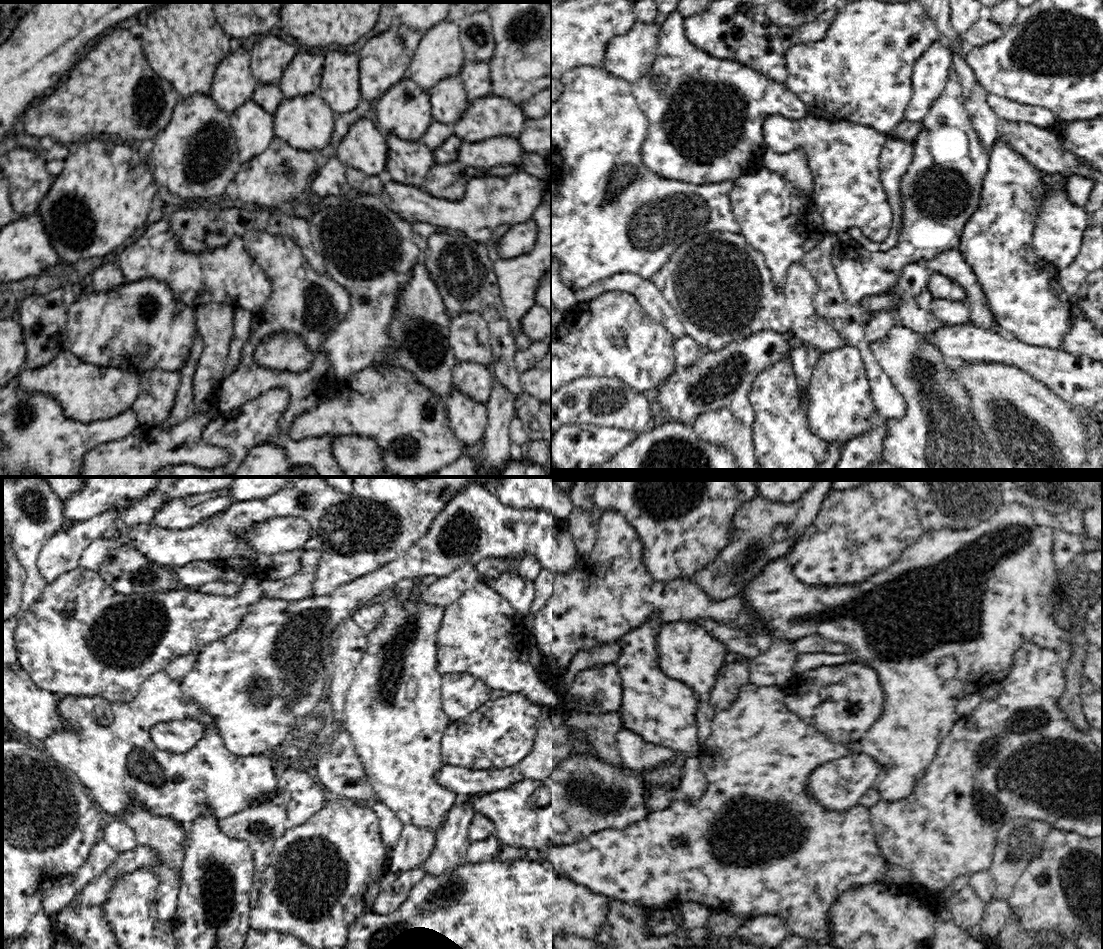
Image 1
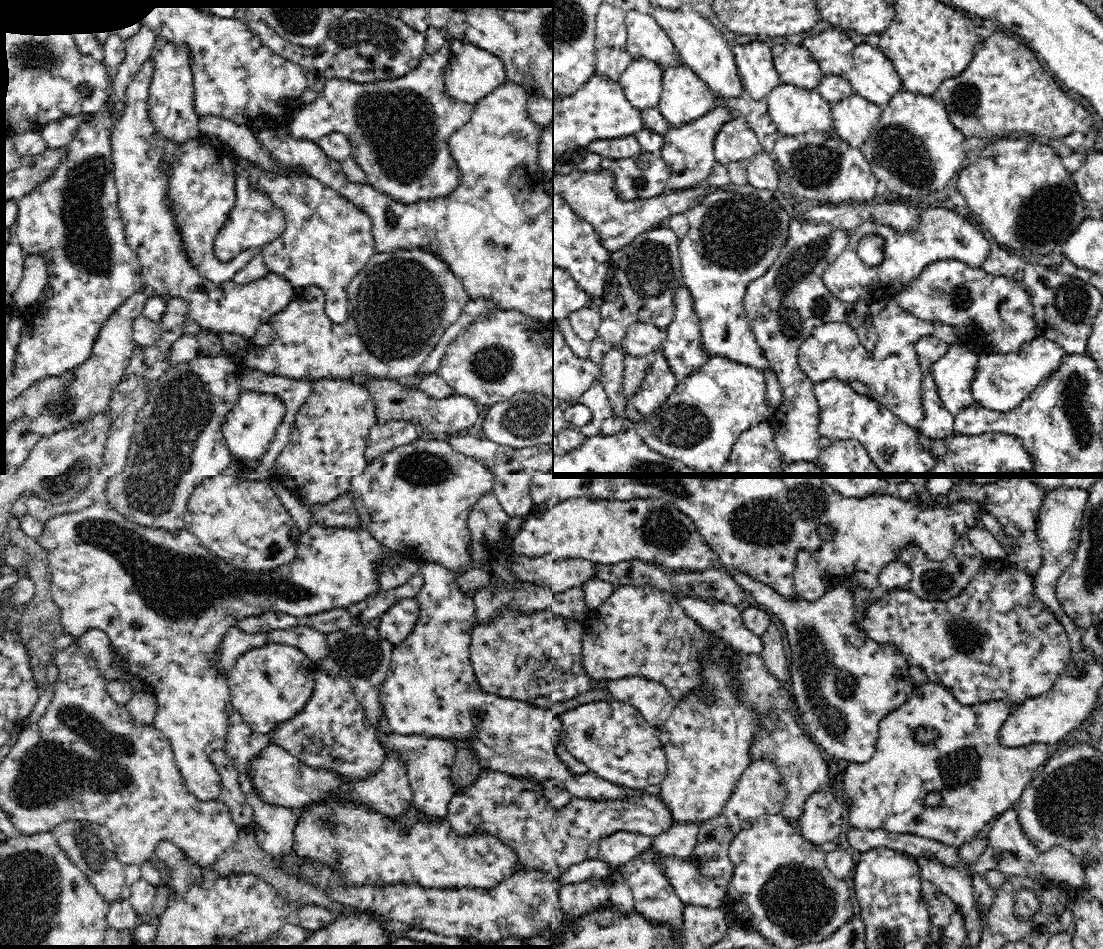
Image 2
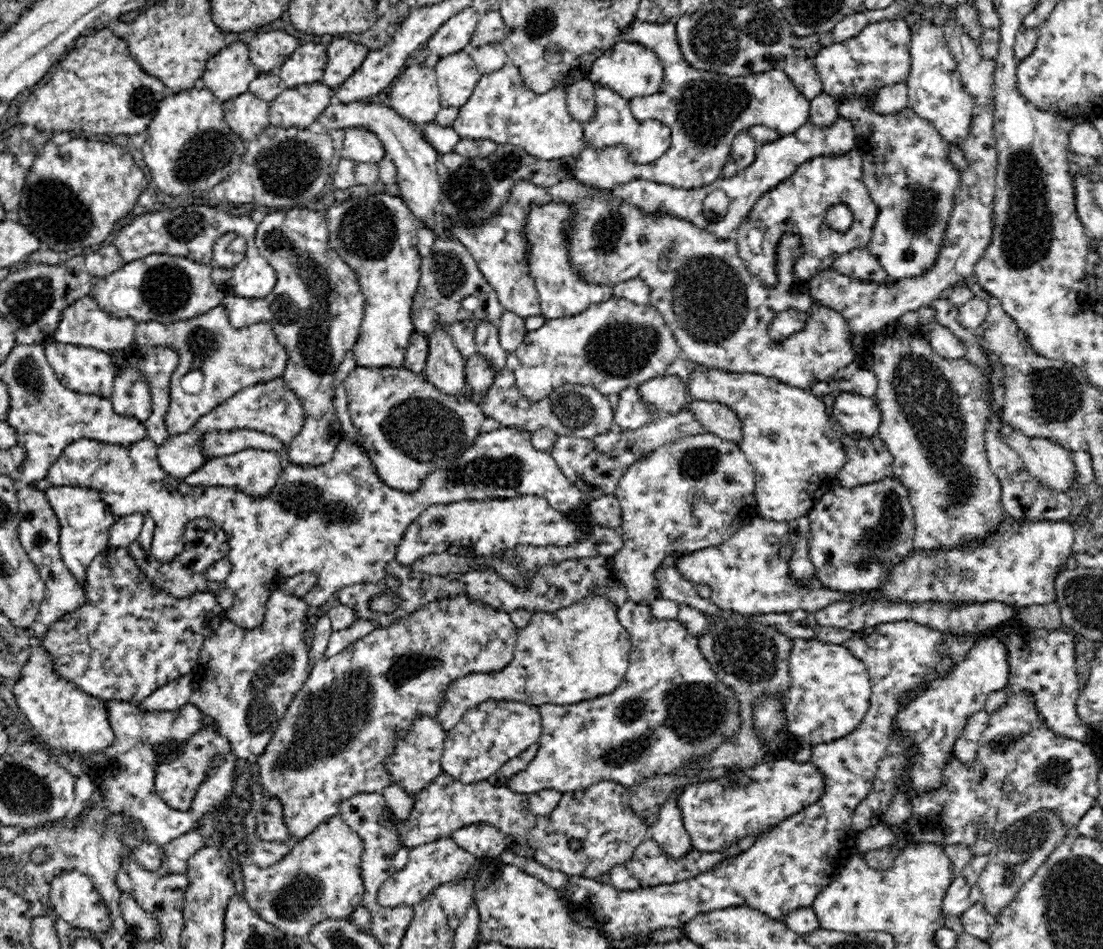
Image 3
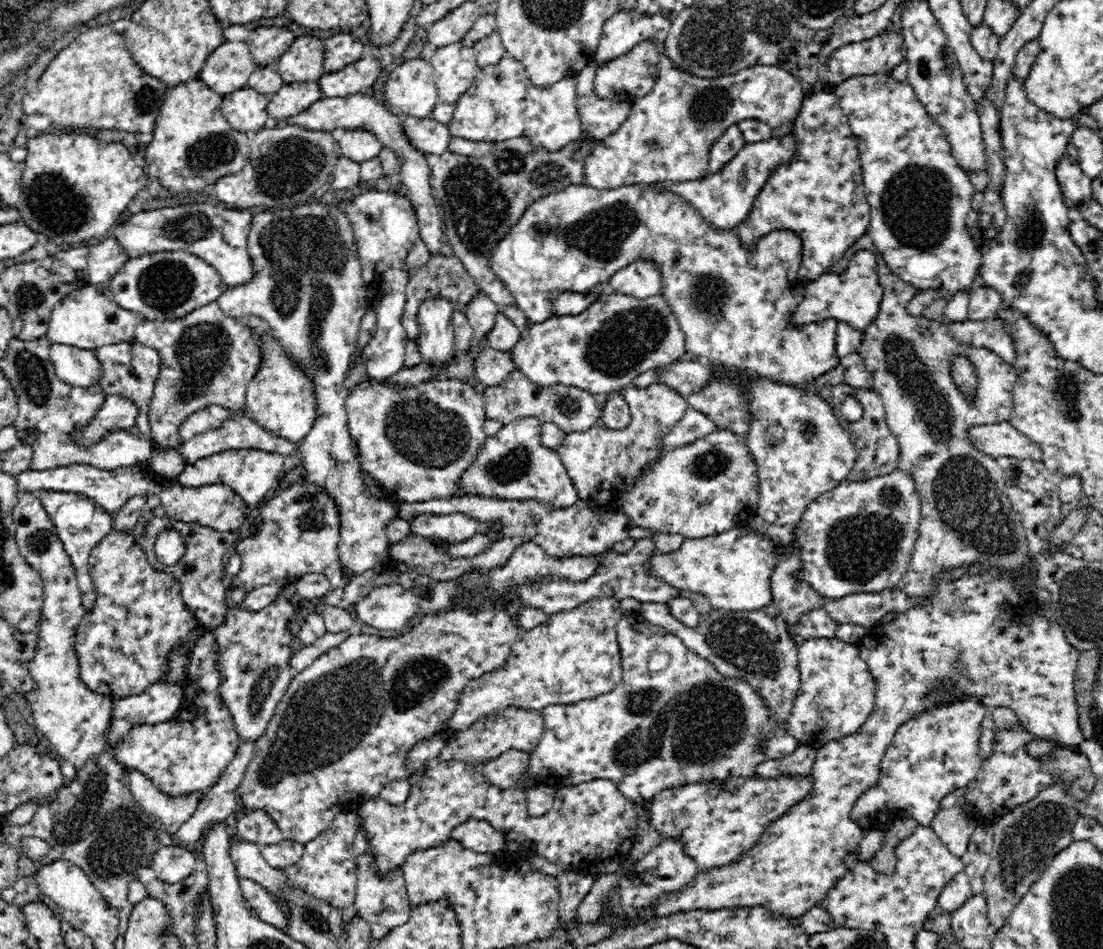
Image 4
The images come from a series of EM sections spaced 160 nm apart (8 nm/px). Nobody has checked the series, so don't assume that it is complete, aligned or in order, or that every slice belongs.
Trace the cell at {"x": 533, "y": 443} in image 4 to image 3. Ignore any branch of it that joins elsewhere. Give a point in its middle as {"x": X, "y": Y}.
{"x": 338, "y": 521}

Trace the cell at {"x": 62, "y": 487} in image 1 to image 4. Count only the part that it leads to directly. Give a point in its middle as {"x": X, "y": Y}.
{"x": 47, "y": 411}

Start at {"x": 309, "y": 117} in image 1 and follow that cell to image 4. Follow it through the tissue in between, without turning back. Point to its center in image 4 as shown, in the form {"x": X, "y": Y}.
{"x": 291, "y": 99}

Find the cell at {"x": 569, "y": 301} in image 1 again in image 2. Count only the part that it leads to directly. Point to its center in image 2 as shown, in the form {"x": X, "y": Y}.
{"x": 569, "y": 296}

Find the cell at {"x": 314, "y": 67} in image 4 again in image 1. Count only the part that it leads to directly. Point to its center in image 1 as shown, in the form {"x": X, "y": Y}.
{"x": 304, "y": 72}

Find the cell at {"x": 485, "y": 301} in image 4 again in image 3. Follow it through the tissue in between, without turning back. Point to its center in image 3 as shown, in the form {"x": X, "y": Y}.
{"x": 487, "y": 342}

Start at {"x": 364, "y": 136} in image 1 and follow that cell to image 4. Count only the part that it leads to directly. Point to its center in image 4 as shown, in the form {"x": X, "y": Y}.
{"x": 358, "y": 145}

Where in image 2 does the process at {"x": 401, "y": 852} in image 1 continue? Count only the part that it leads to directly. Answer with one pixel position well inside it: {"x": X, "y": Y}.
{"x": 679, "y": 841}

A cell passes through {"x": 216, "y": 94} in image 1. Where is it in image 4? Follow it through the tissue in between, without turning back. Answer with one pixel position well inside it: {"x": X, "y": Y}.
{"x": 226, "y": 69}

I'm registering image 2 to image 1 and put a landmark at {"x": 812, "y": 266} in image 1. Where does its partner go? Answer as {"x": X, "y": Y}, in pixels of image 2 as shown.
{"x": 297, "y": 294}

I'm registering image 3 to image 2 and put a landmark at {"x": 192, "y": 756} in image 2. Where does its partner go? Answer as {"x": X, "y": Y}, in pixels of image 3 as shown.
{"x": 910, "y": 760}

